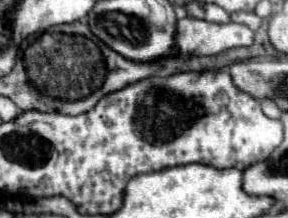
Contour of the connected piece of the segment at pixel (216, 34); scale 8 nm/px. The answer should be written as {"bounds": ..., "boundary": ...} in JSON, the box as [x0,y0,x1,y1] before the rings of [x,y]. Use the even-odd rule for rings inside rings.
{"bounds":[177,17,255,55],"boundary":[[[195,17],[177,21],[177,47],[181,55],[217,55],[233,47],[253,45],[255,33],[241,23],[209,23]]]}

